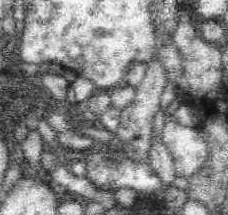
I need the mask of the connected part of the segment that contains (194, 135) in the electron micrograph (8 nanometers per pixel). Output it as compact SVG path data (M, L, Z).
M173 101L169 109L165 109L165 123L163 123L161 139L173 157L177 177L191 179L207 163L209 147L197 129L191 129L175 121L173 111L177 107L181 107L181 101Z

